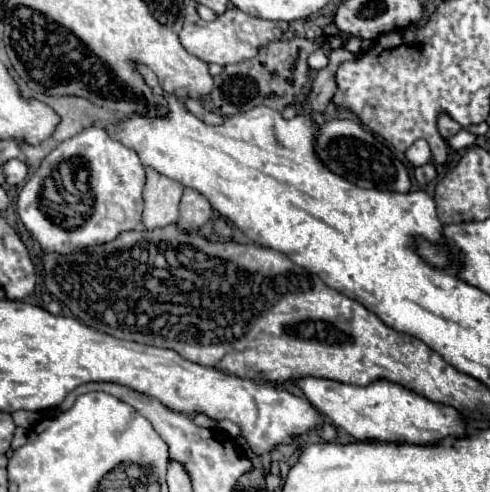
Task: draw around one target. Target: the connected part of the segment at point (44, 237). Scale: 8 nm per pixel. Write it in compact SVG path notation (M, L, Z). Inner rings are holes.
M92 125L82 129L74 137L66 139L50 155L44 157L42 165L30 175L30 179L20 189L16 201L16 213L24 223L24 227L28 229L28 233L32 235L32 239L38 241L38 245L42 247L42 253L74 255L90 247L110 243L120 233L132 231L142 221L144 183L146 183L146 171L136 151L122 145L120 141L110 139L104 127ZM66 173L72 177L70 179L72 183L66 183L66 179L62 179L62 175ZM48 185L54 187L54 193L48 189Z

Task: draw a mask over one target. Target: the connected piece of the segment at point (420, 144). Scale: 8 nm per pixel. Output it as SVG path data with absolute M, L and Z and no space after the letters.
M418 139L418 141L406 151L406 159L408 159L414 167L432 163L432 151L430 151L430 145L428 145L424 139Z

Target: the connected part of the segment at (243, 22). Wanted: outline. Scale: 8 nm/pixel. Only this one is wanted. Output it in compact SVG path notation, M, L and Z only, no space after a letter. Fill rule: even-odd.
M230 7L224 15L220 15L218 19L214 19L210 23L202 21L196 13L188 15L184 19L184 25L180 31L180 43L184 45L184 49L188 53L196 55L204 63L230 65L230 63L240 63L240 61L256 57L260 45L266 45L268 41L274 41L274 39L282 39L286 29L288 29L286 21L258 19L258 17L246 15L244 11L240 11L236 7Z

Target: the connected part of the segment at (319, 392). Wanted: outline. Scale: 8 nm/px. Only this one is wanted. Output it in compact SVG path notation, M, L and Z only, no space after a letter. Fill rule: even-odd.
M304 377L298 379L300 389L304 391L306 399L320 409L330 421L350 433L354 439L378 439L378 441L394 441L394 443L436 443L446 435L462 437L464 423L456 409L432 403L422 395L416 395L400 385L390 381L376 381L366 387L346 385L330 379L316 379Z

